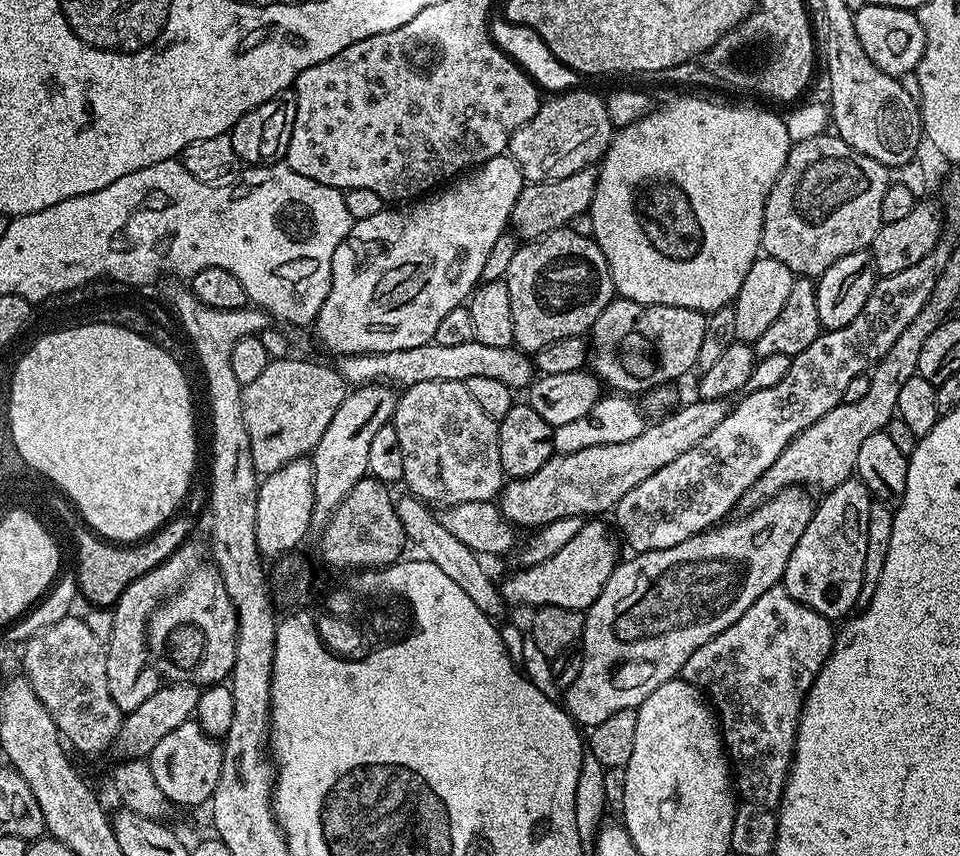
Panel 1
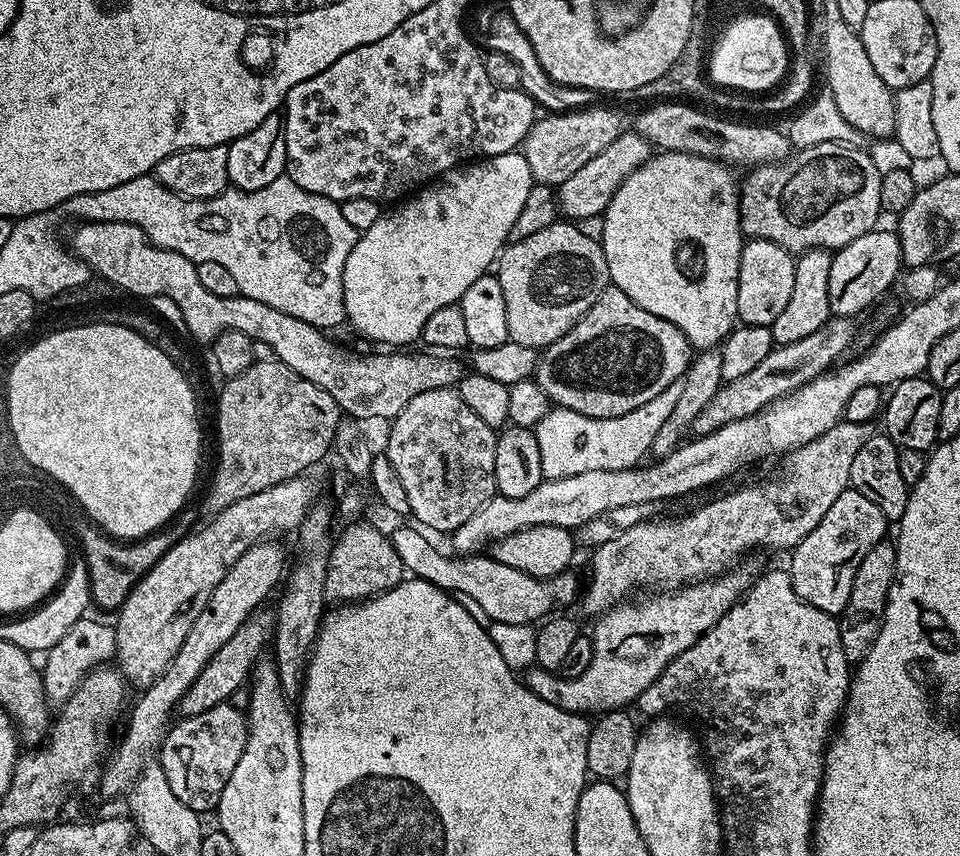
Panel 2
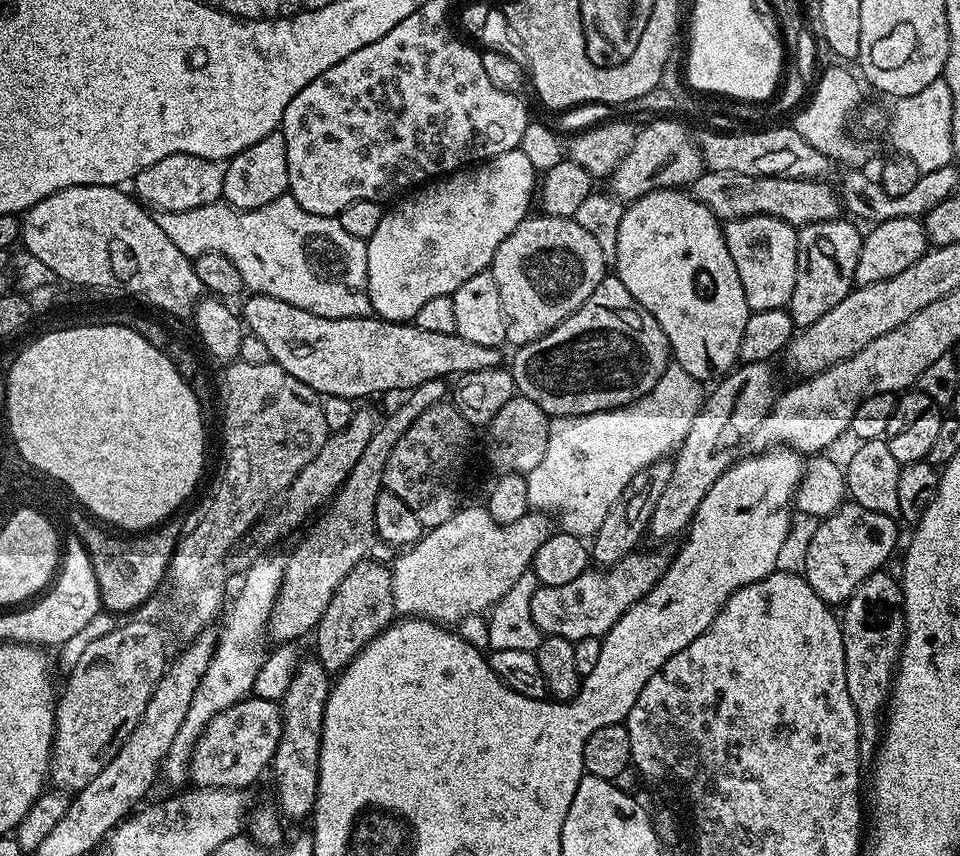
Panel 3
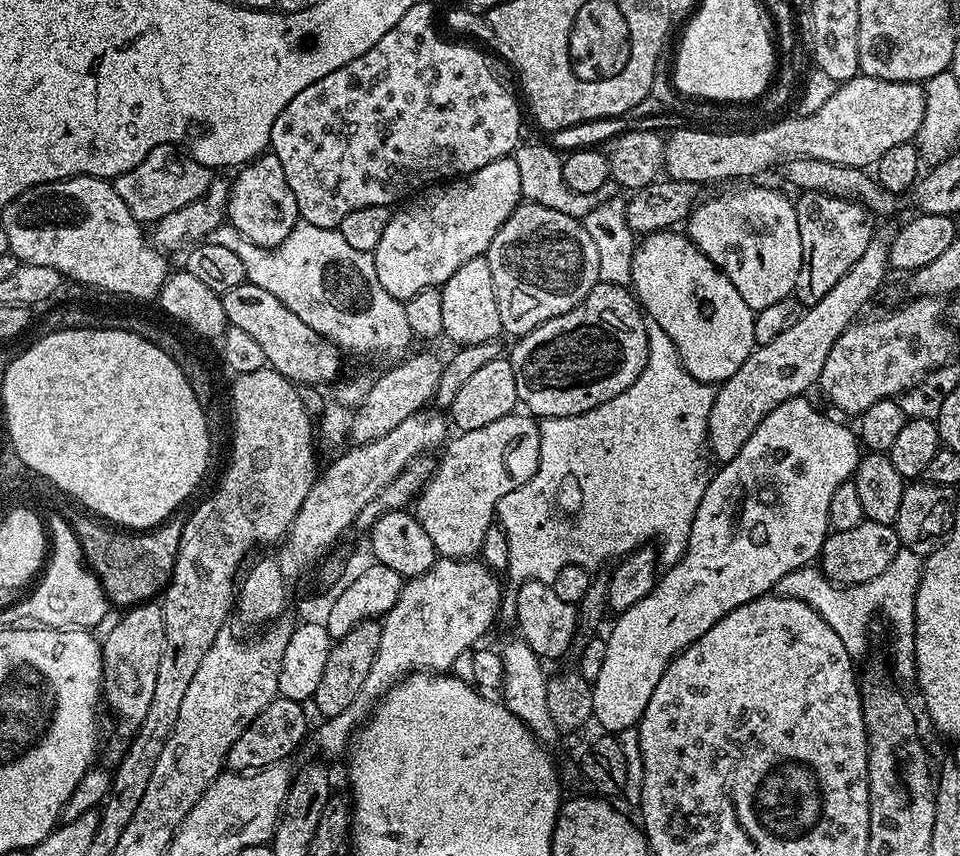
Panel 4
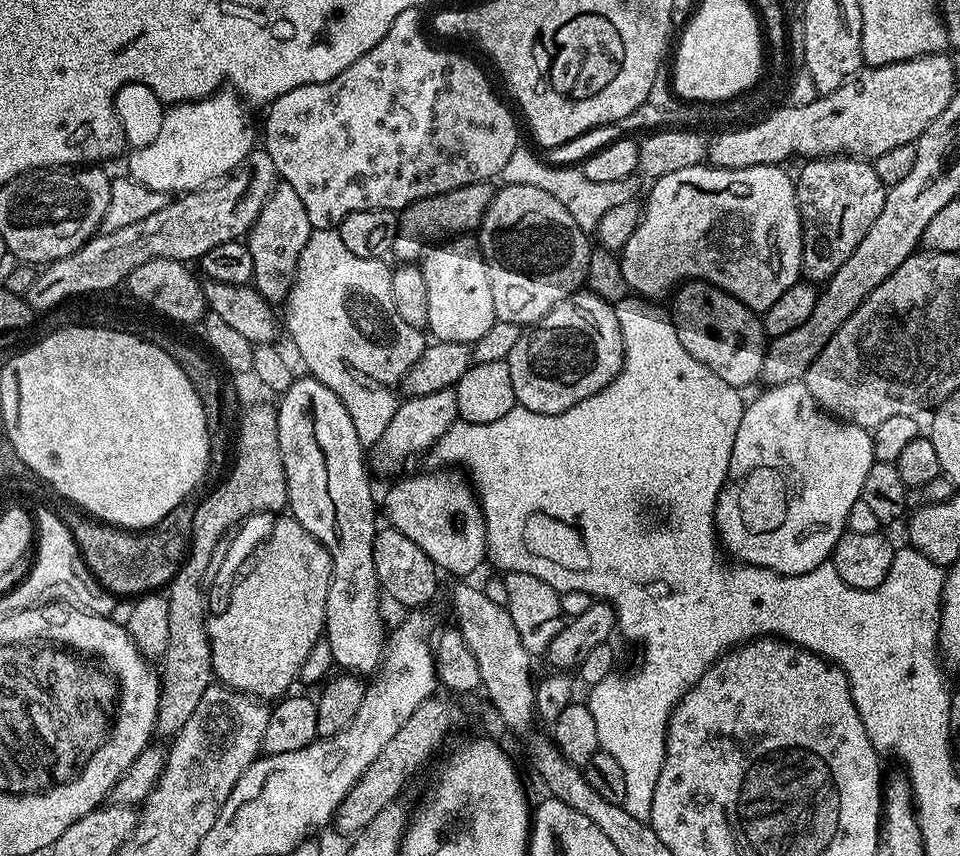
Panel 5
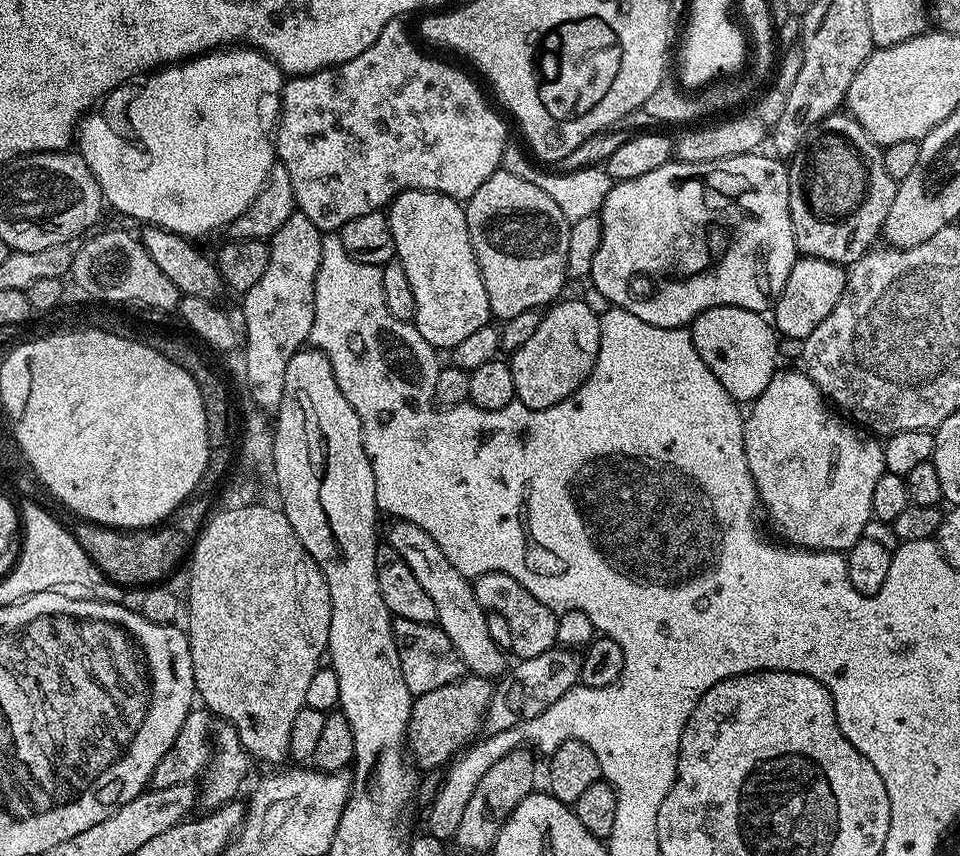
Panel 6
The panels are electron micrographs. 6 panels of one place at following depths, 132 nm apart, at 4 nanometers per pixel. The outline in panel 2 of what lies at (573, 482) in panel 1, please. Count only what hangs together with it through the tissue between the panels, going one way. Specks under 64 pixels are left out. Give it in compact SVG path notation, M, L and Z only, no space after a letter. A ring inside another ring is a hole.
M830 318L821 328L814 330L814 334L802 338L802 342L790 342L773 347L772 352L766 354L764 361L754 366L754 370L742 374L742 378L723 381L710 402L707 402L702 412L694 418L691 431L696 436L705 436L730 422L750 418L764 411L775 400L789 396L803 384L816 380L817 377L831 369L837 363L835 360L847 350L848 343L851 342L852 335L856 332L852 324L855 323L848 318Z

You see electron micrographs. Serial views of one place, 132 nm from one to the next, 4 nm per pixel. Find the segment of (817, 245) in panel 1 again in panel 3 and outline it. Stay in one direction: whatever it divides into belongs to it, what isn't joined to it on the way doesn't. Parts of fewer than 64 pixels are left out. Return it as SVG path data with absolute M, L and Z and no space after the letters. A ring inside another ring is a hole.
M705 171L690 185L690 195L702 202L722 222L748 216L772 216L795 228L835 219L840 211L837 193L826 182L778 176L752 176L732 171Z

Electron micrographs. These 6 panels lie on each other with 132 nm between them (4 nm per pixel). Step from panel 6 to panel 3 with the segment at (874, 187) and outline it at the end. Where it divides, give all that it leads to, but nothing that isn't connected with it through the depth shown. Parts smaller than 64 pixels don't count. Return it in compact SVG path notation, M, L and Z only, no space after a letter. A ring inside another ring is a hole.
M842 219L814 222L797 231L794 294L790 294L790 302L786 306L797 329L808 328L818 322L822 314L834 310L834 306L838 306L838 302L842 302L854 287L862 232L855 228L857 225L851 219Z

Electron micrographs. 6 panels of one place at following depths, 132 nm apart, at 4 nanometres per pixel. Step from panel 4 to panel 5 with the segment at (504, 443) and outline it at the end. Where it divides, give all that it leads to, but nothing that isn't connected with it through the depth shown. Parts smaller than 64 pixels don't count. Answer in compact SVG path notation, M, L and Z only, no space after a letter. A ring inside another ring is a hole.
M446 474L412 476L390 487L384 500L382 496L387 523L416 542L441 573L456 576L452 578L471 577L468 575L487 559L490 546L486 542L484 515L473 489L461 480Z

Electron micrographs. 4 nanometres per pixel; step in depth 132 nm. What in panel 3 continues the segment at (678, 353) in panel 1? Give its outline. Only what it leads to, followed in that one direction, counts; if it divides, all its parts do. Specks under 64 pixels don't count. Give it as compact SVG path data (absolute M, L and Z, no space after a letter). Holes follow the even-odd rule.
M614 274L605 275L594 294L554 330L515 349L510 371L516 391L539 406L548 418L612 412L641 400L654 390L670 363L662 326L622 286Z

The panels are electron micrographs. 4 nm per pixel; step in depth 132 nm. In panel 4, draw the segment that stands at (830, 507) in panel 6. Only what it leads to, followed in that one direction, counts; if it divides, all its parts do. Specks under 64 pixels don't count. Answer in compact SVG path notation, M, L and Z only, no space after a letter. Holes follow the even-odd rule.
M804 396L782 402L782 406L770 410L766 418L762 418L758 430L746 438L746 446L717 472L715 469L709 479L702 502L698 502L688 545L680 561L657 579L646 598L634 602L630 610L615 617L616 625L606 636L606 659L592 684L592 714L595 723L604 727L601 729L635 729L646 710L646 702L650 702L650 694L654 694L654 686L658 686L658 678L662 678L666 666L676 655L702 638L702 634L730 614L730 610L742 606L744 596L753 600L769 595L782 577L809 567L819 557L830 531L830 500L843 483L855 477L861 455L857 433L823 416Z

